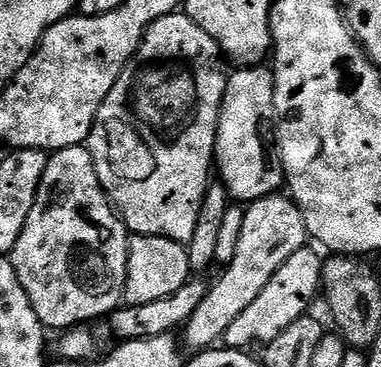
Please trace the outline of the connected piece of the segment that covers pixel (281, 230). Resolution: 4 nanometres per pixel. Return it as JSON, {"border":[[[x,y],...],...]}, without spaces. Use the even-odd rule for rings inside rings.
{"border":[[[276,192],[258,201],[248,202],[243,215],[243,231],[239,231],[239,247],[235,247],[235,259],[231,259],[231,263],[220,270],[221,278],[218,279],[217,285],[216,281],[210,284],[203,303],[199,303],[195,315],[191,315],[191,319],[183,326],[183,345],[186,350],[204,351],[214,348],[224,338],[227,327],[231,327],[231,323],[235,323],[235,319],[239,319],[239,315],[243,315],[247,307],[251,307],[251,302],[259,296],[259,291],[263,291],[263,287],[271,283],[271,275],[275,275],[275,271],[279,271],[279,267],[283,267],[283,263],[287,263],[287,259],[291,259],[295,251],[306,248],[307,234],[303,215],[292,196],[281,196],[280,192]]]}

